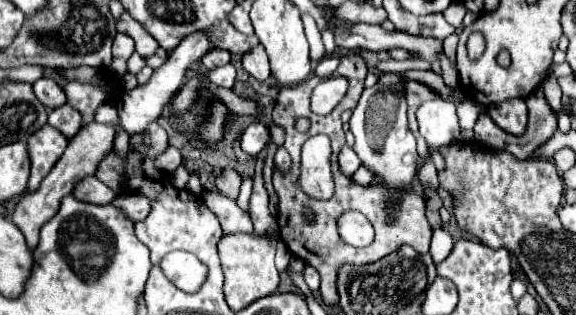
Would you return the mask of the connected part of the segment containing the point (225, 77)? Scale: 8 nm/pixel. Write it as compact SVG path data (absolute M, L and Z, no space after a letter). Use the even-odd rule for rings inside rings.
M232 64L224 66L224 68L216 68L212 72L204 72L204 76L208 78L210 84L214 86L220 86L220 88L232 88L234 84L234 78L236 78L236 70Z

